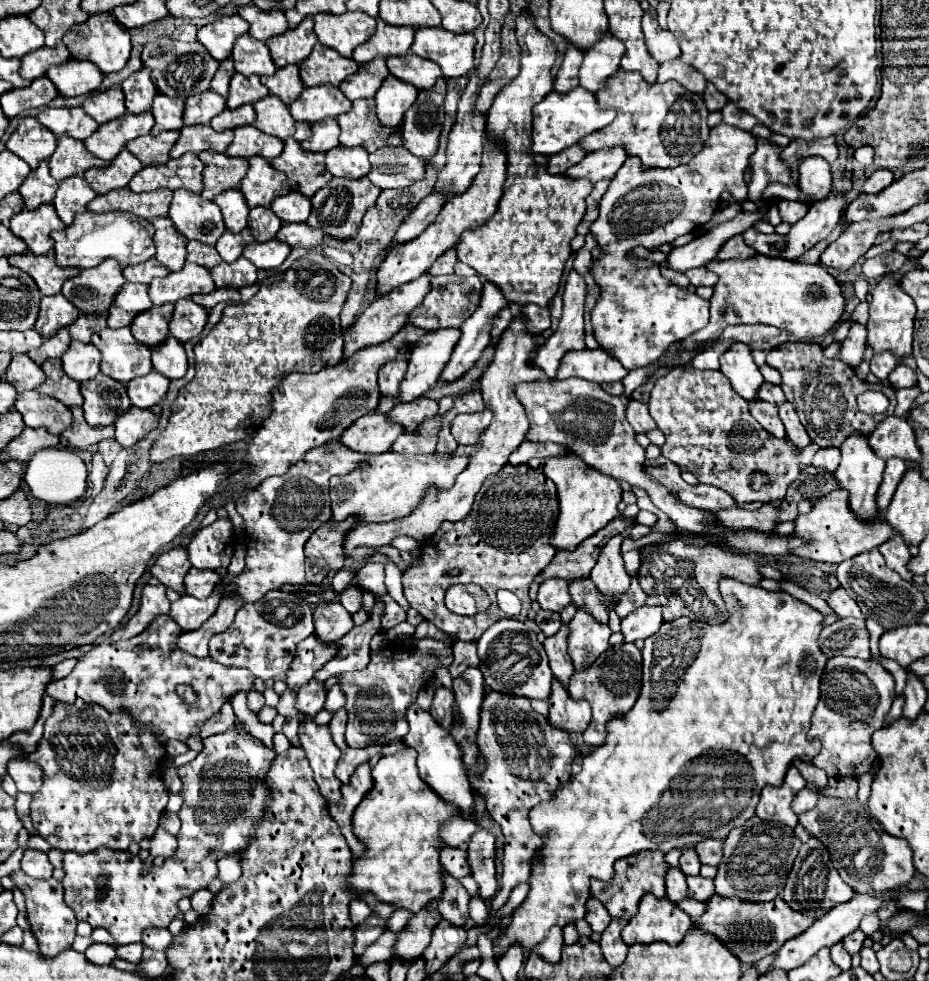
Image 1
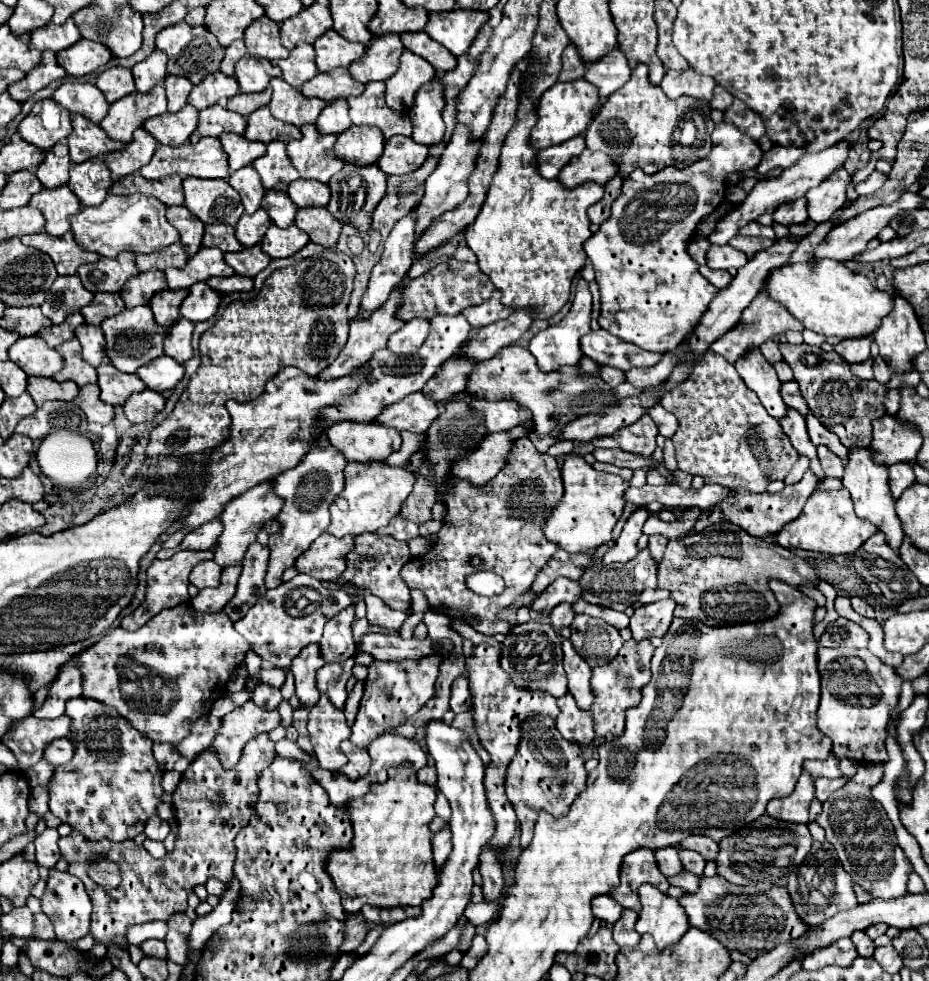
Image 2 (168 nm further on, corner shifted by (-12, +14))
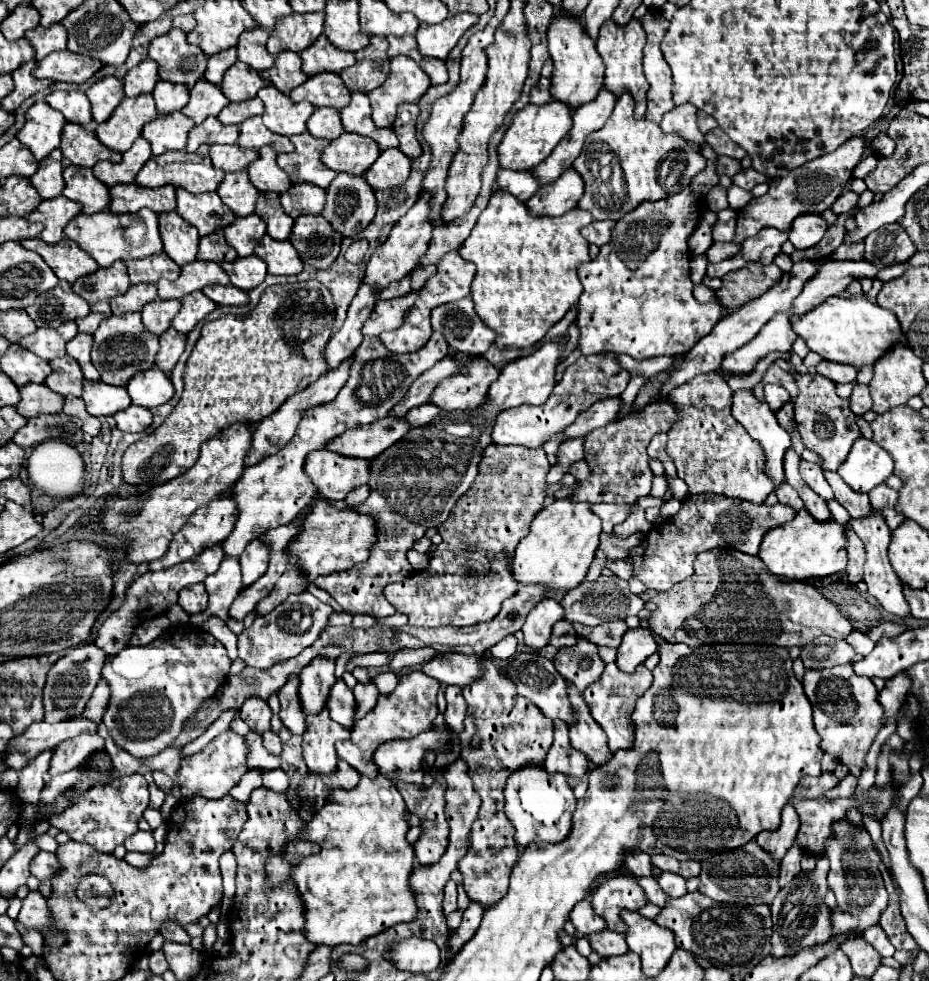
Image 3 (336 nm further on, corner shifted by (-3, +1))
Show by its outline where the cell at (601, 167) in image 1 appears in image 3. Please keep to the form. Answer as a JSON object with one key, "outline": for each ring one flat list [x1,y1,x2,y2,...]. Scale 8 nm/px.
{"outline":[[569,167,555,179,555,183,543,185,529,201,527,207,531,215,549,215,549,217,559,217,567,213,569,209,577,207,579,199,583,197,583,177]]}

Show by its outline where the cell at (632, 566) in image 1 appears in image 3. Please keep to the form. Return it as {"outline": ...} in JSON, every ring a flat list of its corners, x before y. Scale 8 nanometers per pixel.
{"outline":[[583,581,579,587,567,591,561,599,565,609,567,621,577,621,583,625,599,625,615,619,625,619,629,615,637,615,645,601,631,593,629,585,621,585,621,599,625,601,611,601,611,595,605,595,607,581]]}

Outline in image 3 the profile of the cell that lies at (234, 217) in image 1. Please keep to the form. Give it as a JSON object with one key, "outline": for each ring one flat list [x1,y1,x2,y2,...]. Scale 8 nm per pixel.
{"outline":[[247,171,225,175,217,193,237,217,251,215,255,209,255,201,259,197,259,191,255,191,255,187,251,187,251,181,247,179]]}

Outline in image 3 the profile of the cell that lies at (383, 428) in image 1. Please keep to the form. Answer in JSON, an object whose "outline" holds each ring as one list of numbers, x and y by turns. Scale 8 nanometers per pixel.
{"outline":[[319,449,307,455,307,475,311,475,321,497,343,501,349,491,369,481,371,463,373,459,345,457,329,449]]}

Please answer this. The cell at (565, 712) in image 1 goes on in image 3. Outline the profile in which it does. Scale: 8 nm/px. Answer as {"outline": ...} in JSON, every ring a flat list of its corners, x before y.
{"outline":[[555,719,555,741,547,753,545,767,547,771,565,773,569,777,583,777,589,771,587,755,583,755,579,749,575,749,567,735,567,723]]}

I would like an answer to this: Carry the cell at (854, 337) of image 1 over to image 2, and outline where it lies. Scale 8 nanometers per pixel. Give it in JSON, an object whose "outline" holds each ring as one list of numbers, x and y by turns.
{"outline":[[872,338,842,340,838,346,834,346,834,352,840,358,844,358,848,364,856,364,870,358,870,344,872,344]]}

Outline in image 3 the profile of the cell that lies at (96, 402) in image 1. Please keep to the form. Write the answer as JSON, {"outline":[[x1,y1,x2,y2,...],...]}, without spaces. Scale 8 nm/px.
{"outline":[[85,381,81,397,87,403,89,415,93,417,115,415,131,405,131,397,125,387,113,387,103,381]]}

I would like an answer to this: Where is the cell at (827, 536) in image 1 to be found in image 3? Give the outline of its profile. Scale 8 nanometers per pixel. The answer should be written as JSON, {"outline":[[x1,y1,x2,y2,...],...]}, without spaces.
{"outline":[[803,507,797,511,791,523,775,527,765,535,759,557,771,573,783,575,787,579,809,579,843,573,847,567,847,529,835,519,817,521]]}

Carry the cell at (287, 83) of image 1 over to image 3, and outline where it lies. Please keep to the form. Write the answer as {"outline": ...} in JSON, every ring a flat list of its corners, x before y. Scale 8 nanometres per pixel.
{"outline":[[293,51,279,53,275,59,275,65,267,69,267,77,285,95,307,81,307,75,301,69,301,57]]}

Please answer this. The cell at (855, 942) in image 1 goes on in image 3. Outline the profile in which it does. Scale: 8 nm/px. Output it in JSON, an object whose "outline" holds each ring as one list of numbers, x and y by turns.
{"outline":[[879,925,865,929,865,931,863,931,863,937,865,937,865,941,867,941,869,945,875,947,875,951,879,951,879,955,891,957,891,955,895,953,895,947,889,943,887,935,883,933,883,929,881,929]]}

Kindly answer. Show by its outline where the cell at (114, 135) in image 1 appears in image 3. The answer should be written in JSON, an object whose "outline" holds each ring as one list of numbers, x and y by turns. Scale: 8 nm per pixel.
{"outline":[[139,95,139,99,123,99,113,115,95,127,97,139,119,153,125,153,141,135,145,123,157,119,153,95]]}

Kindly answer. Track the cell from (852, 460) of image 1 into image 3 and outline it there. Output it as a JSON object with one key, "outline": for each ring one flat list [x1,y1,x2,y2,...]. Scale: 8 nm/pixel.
{"outline":[[871,507,869,515,867,517,857,517,857,519,849,519,847,527,851,527,859,539,865,543,865,549,867,549,867,563,865,563,865,583,867,583,867,589,869,593,883,605,883,609,887,609,889,613,897,615,897,617,905,617,909,615,909,607,907,607,907,601,901,593,901,581,899,577,895,577,895,571,889,563,889,557,887,557,887,547,889,547,889,541,891,541,891,529,887,527,883,515]]}

